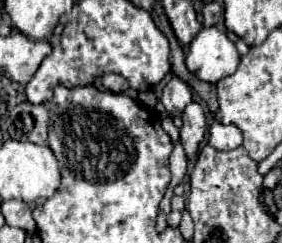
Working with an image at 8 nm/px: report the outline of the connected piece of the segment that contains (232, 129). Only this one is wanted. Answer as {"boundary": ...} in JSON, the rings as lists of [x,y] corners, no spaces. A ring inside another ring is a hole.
{"boundary":[[[217,121],[209,127],[209,145],[219,151],[231,151],[241,145],[241,131],[235,125],[221,125]]]}

